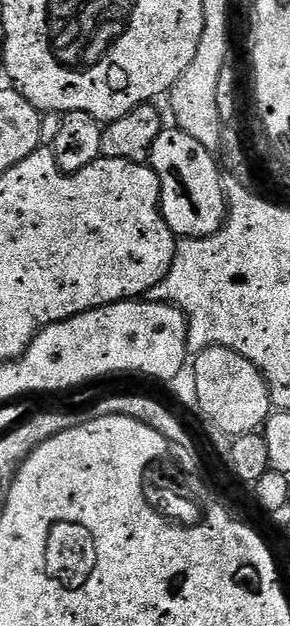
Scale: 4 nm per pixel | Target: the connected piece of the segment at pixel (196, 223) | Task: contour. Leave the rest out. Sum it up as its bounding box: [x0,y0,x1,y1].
[148,128,228,238]

